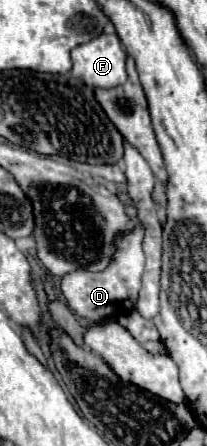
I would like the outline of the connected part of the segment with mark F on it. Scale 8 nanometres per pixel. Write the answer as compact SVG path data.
M99 34L71 50L71 72L91 88L115 88L127 80L125 58L117 34Z

